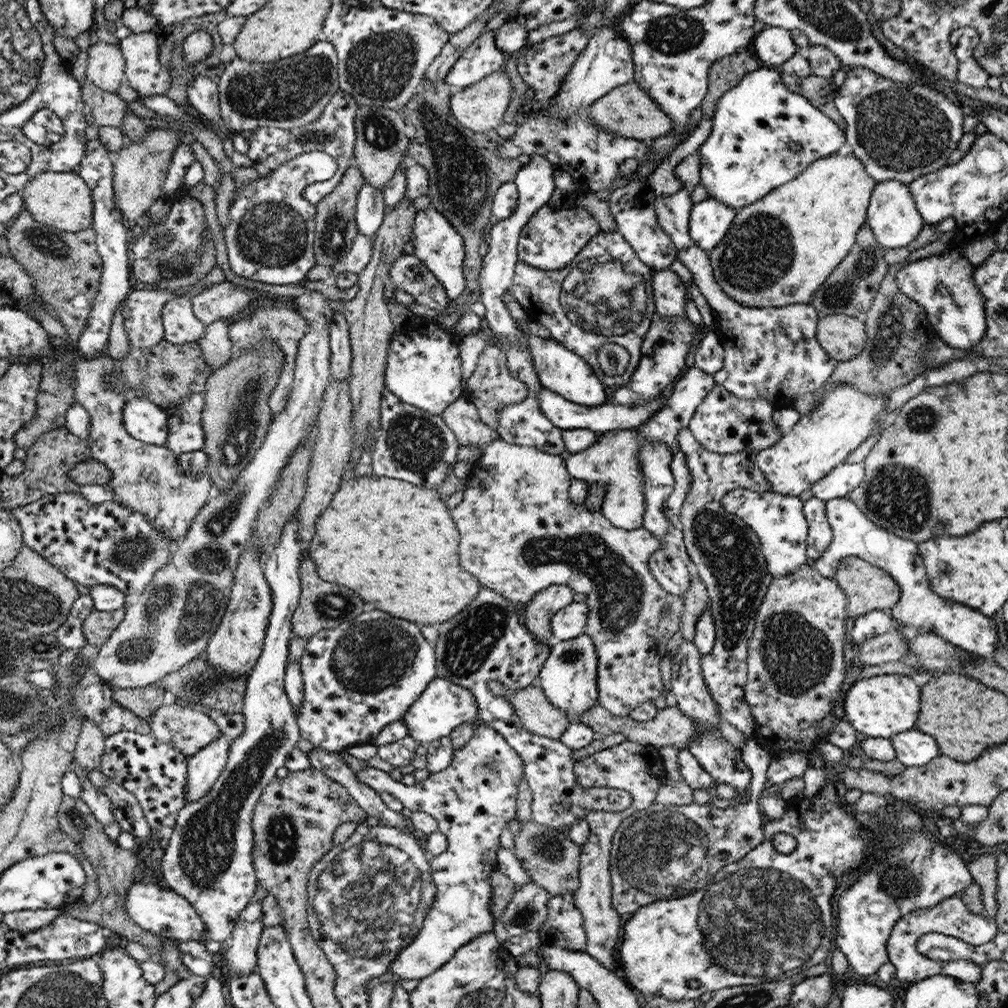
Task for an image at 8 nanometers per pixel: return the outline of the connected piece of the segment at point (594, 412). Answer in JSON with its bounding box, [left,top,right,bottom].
[538,384,667,433]

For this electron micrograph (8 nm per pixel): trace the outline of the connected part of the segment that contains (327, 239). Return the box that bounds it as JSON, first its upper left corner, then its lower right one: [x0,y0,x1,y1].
[314,166,366,267]

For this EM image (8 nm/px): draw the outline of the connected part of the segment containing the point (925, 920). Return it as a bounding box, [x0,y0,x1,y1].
[887,897,998,984]

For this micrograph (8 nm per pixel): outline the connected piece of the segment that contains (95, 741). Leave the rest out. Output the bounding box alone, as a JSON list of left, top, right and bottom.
[73,721,105,770]

